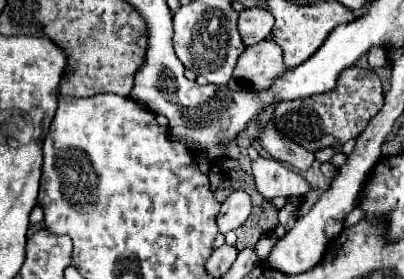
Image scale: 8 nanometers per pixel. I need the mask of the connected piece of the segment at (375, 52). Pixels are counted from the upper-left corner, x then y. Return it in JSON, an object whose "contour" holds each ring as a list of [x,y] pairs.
{"contour":[[[371,47],[365,57],[371,67],[383,67],[385,65],[385,47]]]}

